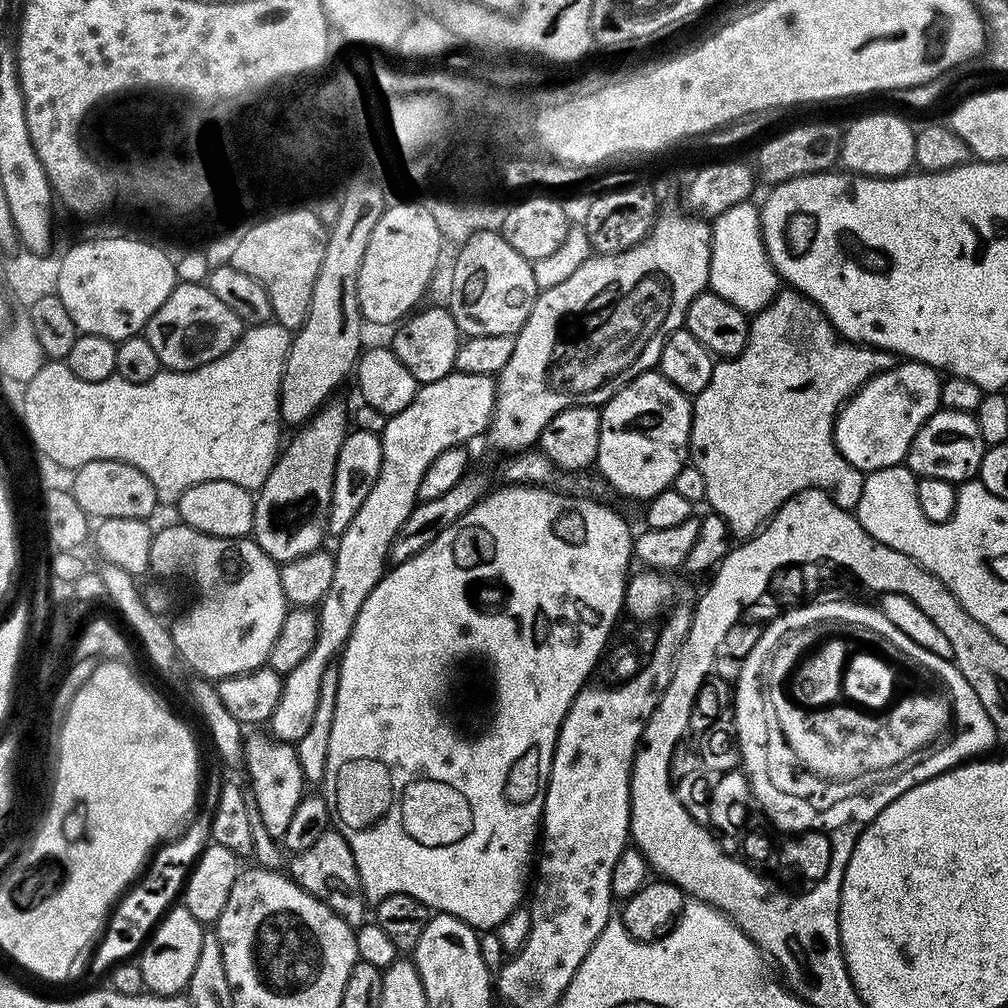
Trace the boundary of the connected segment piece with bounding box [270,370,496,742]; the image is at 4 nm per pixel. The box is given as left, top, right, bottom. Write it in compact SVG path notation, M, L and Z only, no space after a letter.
M454 370L449 375L437 382L421 385L411 400L410 406L406 406L400 412L389 417L385 428L380 433L382 444L382 470L378 470L378 482L366 494L366 498L355 505L352 517L340 536L340 541L334 547L334 559L332 561L332 577L330 586L324 592L318 605L318 642L314 642L314 650L306 654L306 658L295 670L283 677L281 697L278 698L277 706L273 710L270 719L270 732L277 740L295 742L310 730L310 722L314 722L314 710L318 710L318 694L322 686L322 674L337 659L344 645L348 643L350 634L354 630L354 622L366 602L370 598L370 590L384 576L386 565L390 560L392 543L402 530L402 522L410 518L410 514L416 509L420 494L420 483L426 470L434 462L434 458L450 448L466 444L466 441L476 437L479 433L485 433L492 421L493 406L496 404L495 379L484 373L482 375L473 372L461 372Z

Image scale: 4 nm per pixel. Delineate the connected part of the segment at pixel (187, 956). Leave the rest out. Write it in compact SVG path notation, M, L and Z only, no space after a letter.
M173 906L164 913L160 923L149 935L138 956L138 965L144 979L144 987L149 993L157 996L174 996L187 989L190 974L194 974L194 965L198 962L198 950L202 950L204 933L205 929L194 918L194 914L190 914L190 910L186 910L182 906Z

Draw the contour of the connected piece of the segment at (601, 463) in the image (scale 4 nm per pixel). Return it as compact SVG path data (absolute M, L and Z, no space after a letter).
M658 370L644 372L631 380L626 387L619 388L600 408L600 437L595 471L604 475L604 480L620 496L647 502L653 500L662 490L672 487L678 470L686 466L690 456L688 439L692 433L692 400L689 393L678 390Z

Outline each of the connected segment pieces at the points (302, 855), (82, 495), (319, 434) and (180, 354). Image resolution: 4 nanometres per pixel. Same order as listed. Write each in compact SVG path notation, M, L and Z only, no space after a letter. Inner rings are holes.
M335 830L326 831L322 834L322 838L318 838L318 842L314 842L314 846L295 853L291 859L286 872L296 883L305 888L314 898L318 898L318 902L330 906L330 910L334 910L334 914L338 914L338 918L346 921L353 930L365 923L364 915L367 912L369 915L370 908L362 890L354 854L344 835Z
M91 460L83 464L81 468L75 469L71 476L70 495L89 518L99 518L100 520L138 518L139 520L148 520L151 517L151 512L158 508L154 482L150 482L150 478L146 478L146 474L142 474L142 470L138 470L121 460Z
M336 403L325 404L295 431L296 436L283 447L266 482L255 493L250 536L277 565L310 556L323 545L328 511L334 508L338 454L350 431L349 409Z
M180 282L172 289L166 302L162 302L162 306L158 306L156 313L149 318L142 329L142 335L150 342L150 346L154 346L154 354L158 354L161 365L167 371L192 372L203 364L222 358L222 354L226 354L240 341L245 327L234 310L229 310L214 294L210 294L207 283Z

